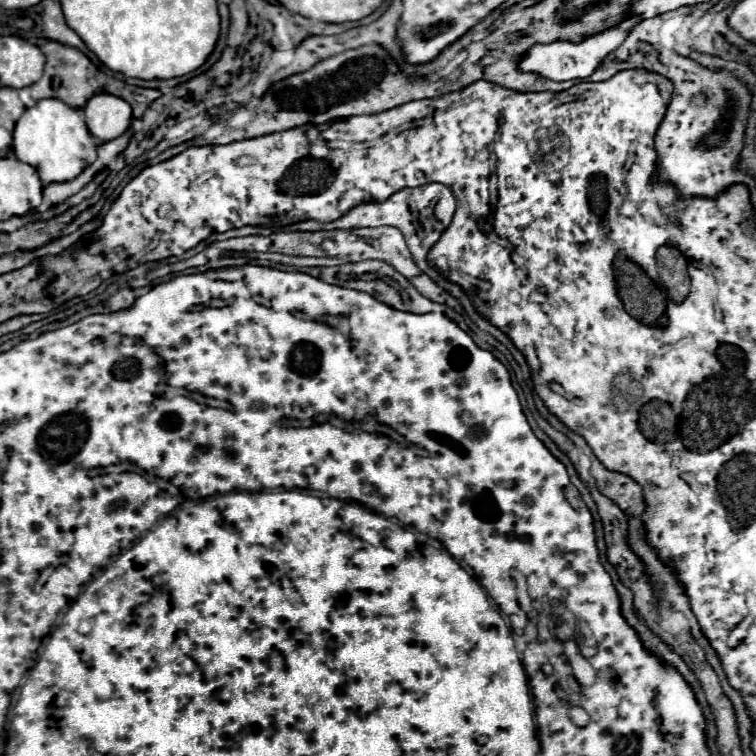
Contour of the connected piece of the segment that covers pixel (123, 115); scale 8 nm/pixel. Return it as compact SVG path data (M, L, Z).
M97 93L91 97L83 107L83 113L89 131L101 141L111 141L123 135L131 123L131 105L109 93Z

